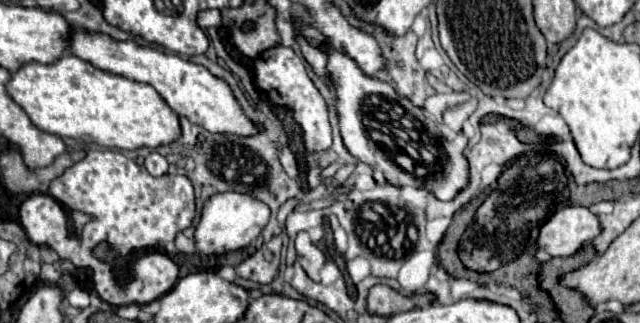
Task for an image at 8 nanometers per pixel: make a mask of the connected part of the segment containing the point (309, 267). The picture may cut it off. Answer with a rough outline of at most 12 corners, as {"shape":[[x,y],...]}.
{"shape":[[306,232],[296,236],[300,264],[314,282],[326,260]]}

